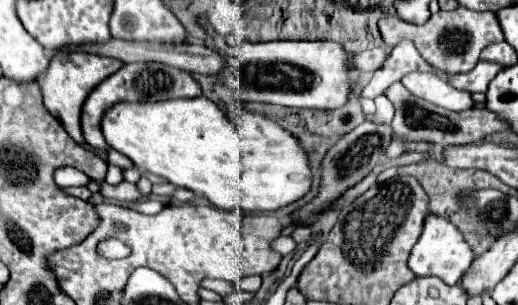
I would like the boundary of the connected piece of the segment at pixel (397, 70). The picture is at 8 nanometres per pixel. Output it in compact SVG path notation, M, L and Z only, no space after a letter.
M403 41L395 45L389 53L389 59L385 65L373 75L371 83L363 89L363 97L377 97L385 91L385 87L391 83L397 83L403 75L415 71L415 45L411 41Z

